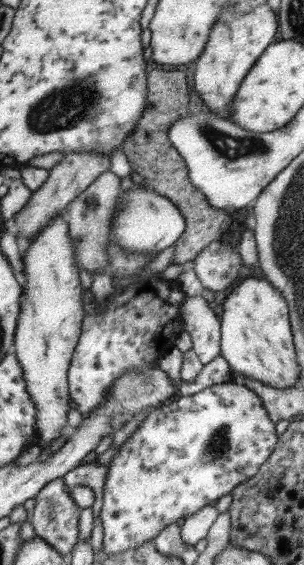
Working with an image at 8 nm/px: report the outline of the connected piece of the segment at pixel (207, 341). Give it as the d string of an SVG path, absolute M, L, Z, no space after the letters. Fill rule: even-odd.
M187 297L183 309L184 331L192 335L195 350L204 364L221 354L222 325L207 297Z

